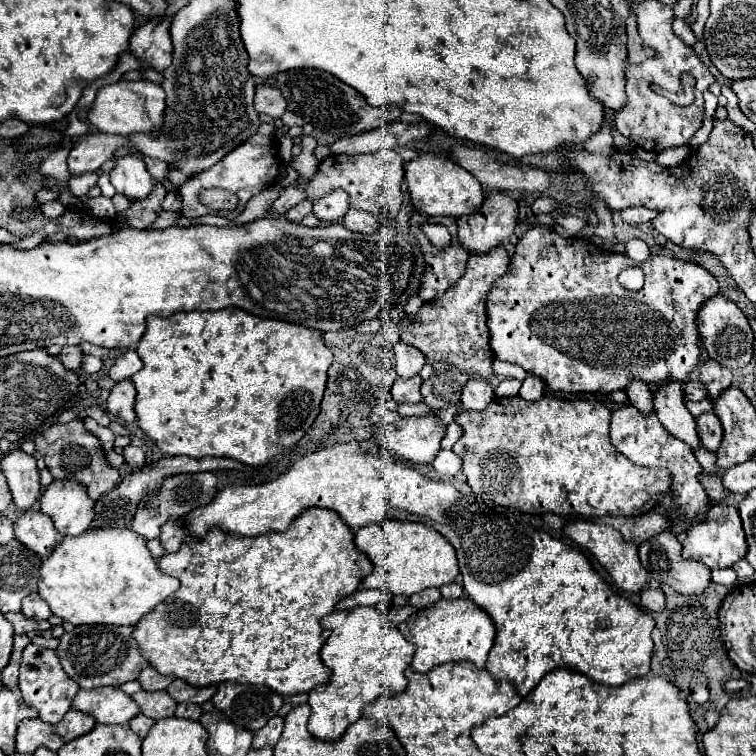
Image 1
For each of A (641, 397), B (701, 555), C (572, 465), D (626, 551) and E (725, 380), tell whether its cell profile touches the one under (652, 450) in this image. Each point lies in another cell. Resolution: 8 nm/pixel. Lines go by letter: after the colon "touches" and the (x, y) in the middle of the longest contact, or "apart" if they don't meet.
A: touches (640, 410)
B: touches (694, 522)
C: touches (631, 460)
D: apart
E: apart

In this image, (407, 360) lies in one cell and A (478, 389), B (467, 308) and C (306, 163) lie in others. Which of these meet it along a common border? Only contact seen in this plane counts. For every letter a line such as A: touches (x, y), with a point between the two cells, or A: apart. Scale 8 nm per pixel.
A: apart
B: touches (417, 348)
C: apart

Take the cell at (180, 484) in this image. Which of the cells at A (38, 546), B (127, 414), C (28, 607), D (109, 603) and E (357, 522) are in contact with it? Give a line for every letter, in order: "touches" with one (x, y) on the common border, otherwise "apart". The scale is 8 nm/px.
A: apart
B: apart
C: apart
D: touches (139, 533)
E: touches (189, 512)

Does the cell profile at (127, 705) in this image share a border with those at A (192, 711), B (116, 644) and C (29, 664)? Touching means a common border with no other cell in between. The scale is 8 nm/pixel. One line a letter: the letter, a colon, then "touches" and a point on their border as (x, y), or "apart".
A: apart
B: touches (100, 686)
C: touches (73, 698)

